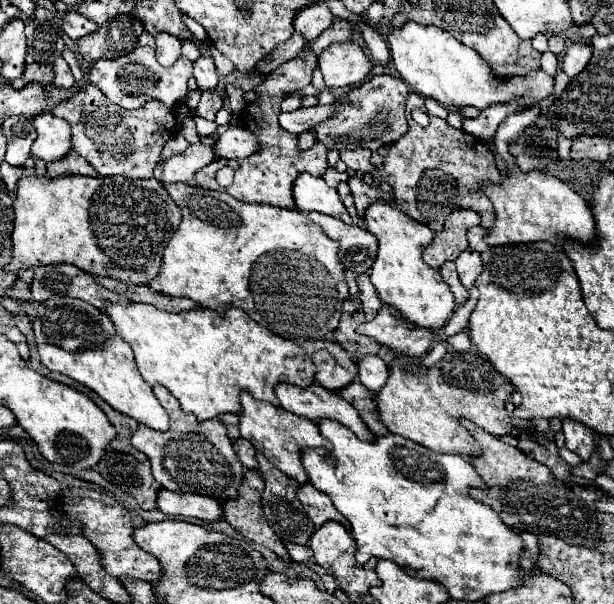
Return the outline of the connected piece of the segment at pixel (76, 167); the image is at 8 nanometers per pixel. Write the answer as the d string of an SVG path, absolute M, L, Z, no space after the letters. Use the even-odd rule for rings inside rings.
M70 152L64 160L48 164L48 178L58 178L58 176L98 176L98 172L76 152Z

